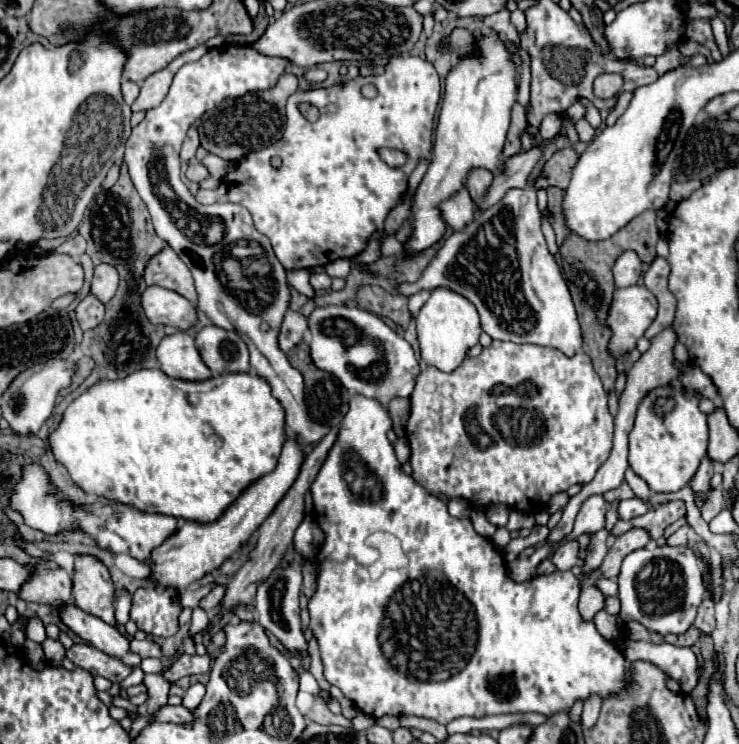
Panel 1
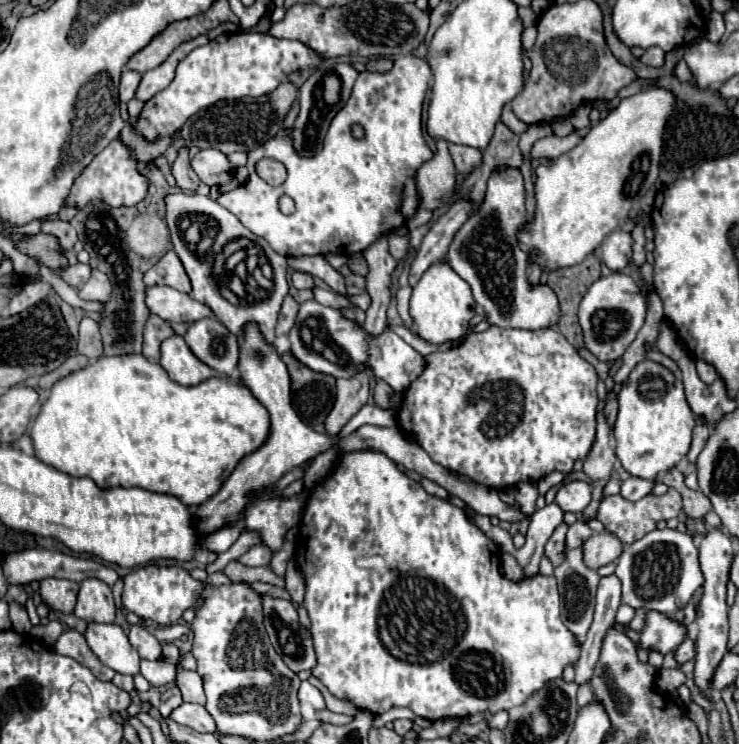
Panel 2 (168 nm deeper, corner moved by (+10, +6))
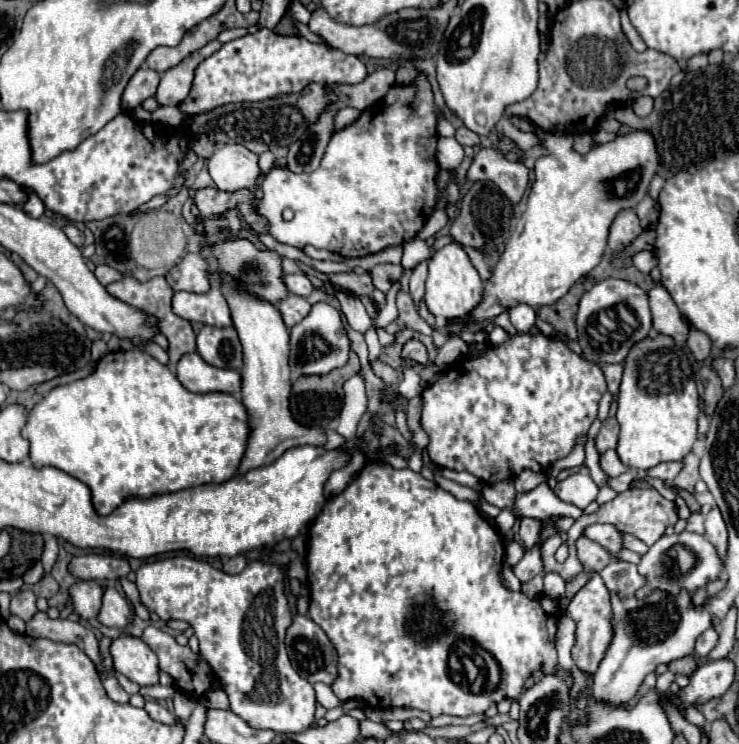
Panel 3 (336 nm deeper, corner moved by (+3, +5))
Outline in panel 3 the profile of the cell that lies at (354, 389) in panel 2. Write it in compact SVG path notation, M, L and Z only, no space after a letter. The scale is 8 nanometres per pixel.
M377 264L369 274L373 278L375 288L379 288L381 292L387 294L389 288L391 288L391 284L401 278L403 268L399 264Z

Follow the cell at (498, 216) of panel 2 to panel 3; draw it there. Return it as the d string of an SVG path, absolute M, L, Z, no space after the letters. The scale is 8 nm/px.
M481 148L467 172L467 178L489 178L501 188L501 192L513 202L513 206L517 206L527 190L527 174L529 170L523 164L509 162L503 152L495 148Z

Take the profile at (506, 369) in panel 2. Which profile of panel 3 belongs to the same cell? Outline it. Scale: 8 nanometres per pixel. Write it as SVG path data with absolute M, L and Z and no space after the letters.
M515 334L509 342L491 346L481 358L457 362L433 386L425 388L421 428L429 436L427 450L433 462L471 472L485 484L495 484L513 480L521 470L545 472L555 460L565 458L577 436L585 434L597 418L599 400L605 392L607 384L601 368L577 356L561 340L543 334Z

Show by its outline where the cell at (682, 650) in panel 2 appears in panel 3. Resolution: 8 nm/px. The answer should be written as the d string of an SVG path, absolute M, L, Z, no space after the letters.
M715 628L705 630L705 632L697 638L697 644L695 644L695 654L697 654L699 658L705 658L705 656L707 656L707 654L715 648L717 640L719 640L719 634L717 634L717 630L715 630Z

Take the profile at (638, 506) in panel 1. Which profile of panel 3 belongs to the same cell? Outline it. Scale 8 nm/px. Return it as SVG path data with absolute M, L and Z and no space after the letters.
M683 460L681 462L661 462L661 464L653 466L647 474L655 476L655 478L661 478L663 482L671 482L679 474L681 466L683 466Z

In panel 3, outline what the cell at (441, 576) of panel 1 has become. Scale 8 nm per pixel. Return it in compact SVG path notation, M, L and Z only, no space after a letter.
M371 462L365 464L363 470L355 476L355 480L335 498L327 500L321 514L311 526L311 544L307 552L307 580L311 590L309 618L319 624L329 640L333 642L339 656L339 676L333 682L331 690L337 698L345 700L363 700L371 708L417 708L425 710L431 716L449 714L449 716L471 716L485 712L493 702L501 702L503 698L517 698L527 676L543 668L545 674L553 672L557 666L555 652L555 632L559 620L559 604L547 596L539 596L529 600L523 592L511 592L501 584L499 570L503 564L503 540L489 526L485 518L479 516L479 510L471 502L457 500L451 492L439 488L433 480L425 480L421 474L405 468L395 470L389 464Z

